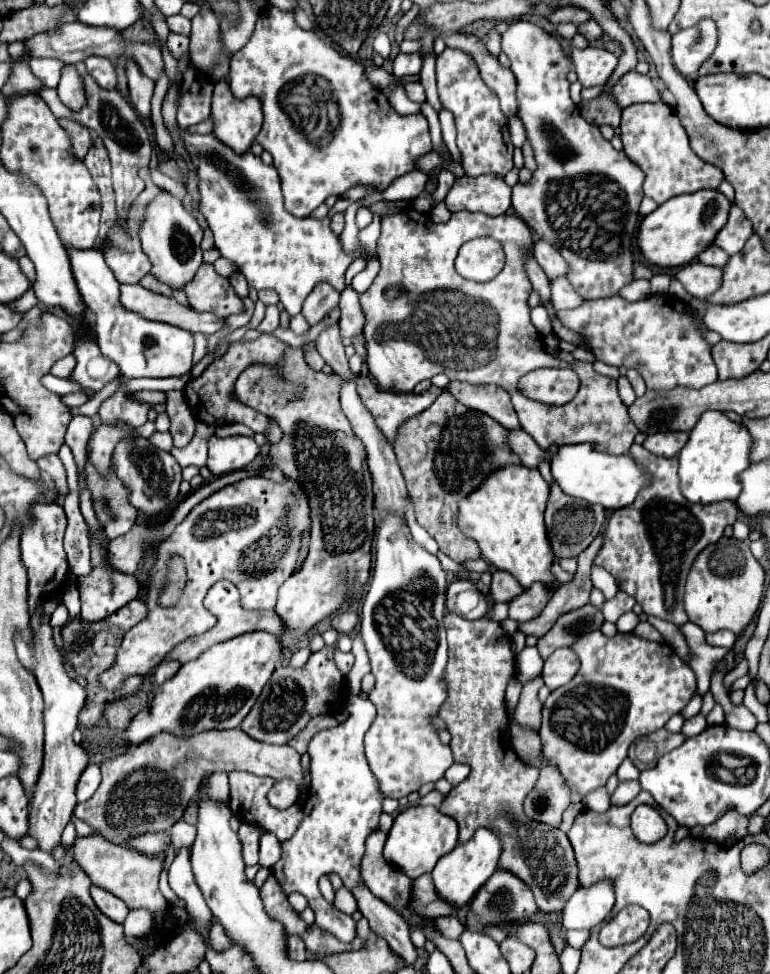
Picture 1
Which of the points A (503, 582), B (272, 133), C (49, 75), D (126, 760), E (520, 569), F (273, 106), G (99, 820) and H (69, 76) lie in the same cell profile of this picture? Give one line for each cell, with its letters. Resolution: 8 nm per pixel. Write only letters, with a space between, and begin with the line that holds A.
A
B F
C
D G
E
H

